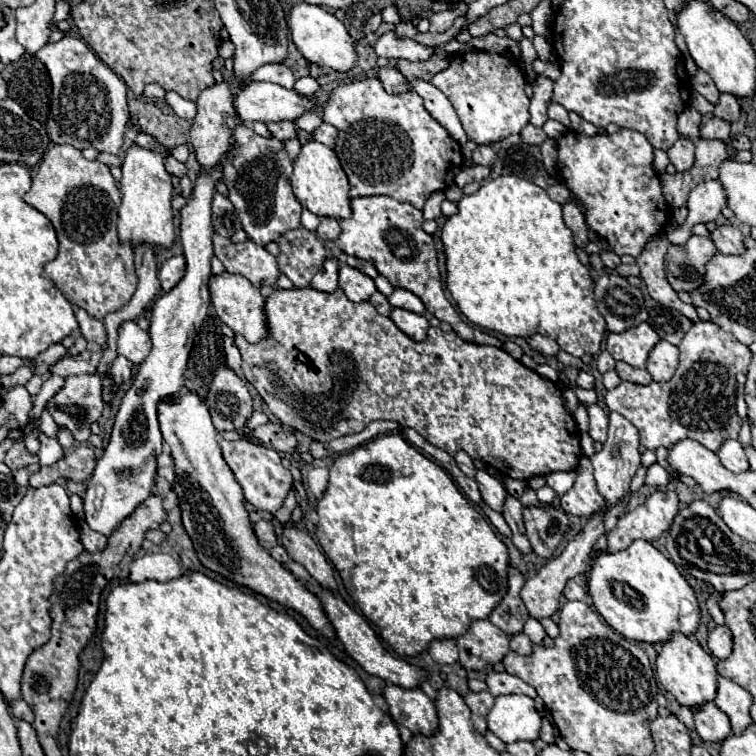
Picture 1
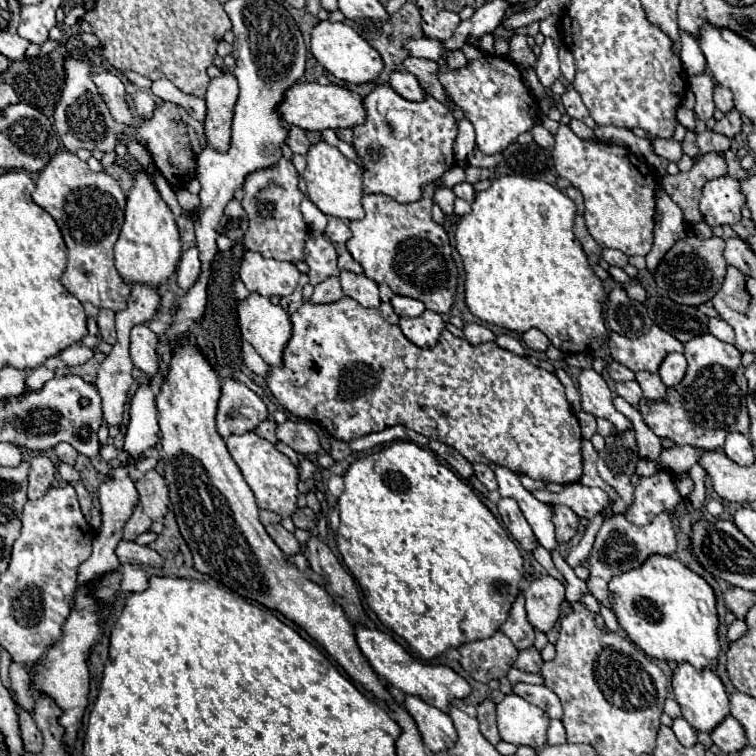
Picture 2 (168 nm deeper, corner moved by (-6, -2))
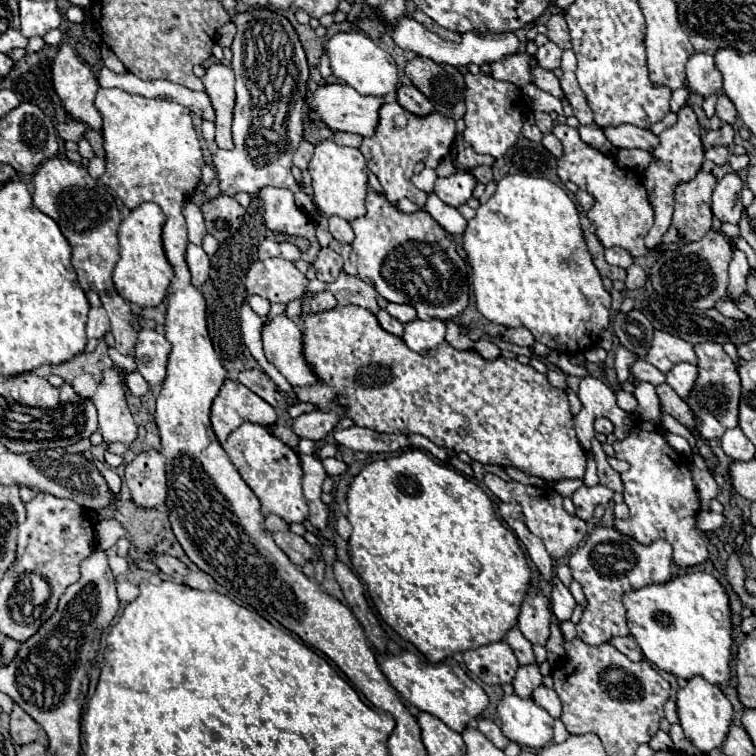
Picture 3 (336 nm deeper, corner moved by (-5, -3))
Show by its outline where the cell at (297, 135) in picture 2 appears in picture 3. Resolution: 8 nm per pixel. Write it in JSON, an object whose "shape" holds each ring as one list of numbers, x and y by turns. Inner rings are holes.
{"shape":[[302,140,300,146,298,146,298,150,294,152,294,166,298,166,300,170,304,170,308,166,310,158,312,158,312,150,314,150,314,146,310,142]]}

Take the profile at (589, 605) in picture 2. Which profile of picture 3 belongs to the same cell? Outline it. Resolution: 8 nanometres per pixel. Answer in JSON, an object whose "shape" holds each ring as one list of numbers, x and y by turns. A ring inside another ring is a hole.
{"shape":[[614,636,614,638,610,638,610,644,616,650,620,650,622,654,626,654,630,660,642,660,642,652,632,636]]}

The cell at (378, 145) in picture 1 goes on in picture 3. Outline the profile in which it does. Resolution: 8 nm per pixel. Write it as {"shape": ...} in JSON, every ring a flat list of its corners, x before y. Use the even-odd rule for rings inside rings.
{"shape":[[384,102,380,106,380,120,378,120,376,134,372,138,362,140,360,152,368,160,370,170,374,170,374,174,378,176,378,180,386,192,386,198,392,204,398,202,400,198,408,198,408,200,422,206,428,196,424,192,420,192,418,188,414,188,414,184,412,184,414,164,422,162,428,168,436,168,450,154,450,146,452,146,454,136,456,136,456,122,446,114,440,114,434,110,426,116,416,116,416,114,406,112,398,102],[394,114,406,114,408,116,406,130,392,130,392,124,394,124,392,116],[414,120,416,120,416,126,410,126],[388,132,392,132,392,134,388,134]]}

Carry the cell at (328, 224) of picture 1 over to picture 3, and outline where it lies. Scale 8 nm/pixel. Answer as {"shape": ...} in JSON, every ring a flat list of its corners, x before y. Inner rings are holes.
{"shape":[[332,216,330,218,330,234,334,236,334,240,338,240,340,244,344,244,344,242,352,242,354,240,354,232,352,232,352,228,350,228,350,224,344,220,344,218,340,218,340,216]]}

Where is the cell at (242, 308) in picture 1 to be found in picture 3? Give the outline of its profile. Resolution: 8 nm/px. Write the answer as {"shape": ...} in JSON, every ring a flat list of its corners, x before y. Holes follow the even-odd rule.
{"shape":[[276,316,262,326,264,354,268,362,292,384,292,386,310,386,316,382,308,364,300,356,302,328,288,316]]}

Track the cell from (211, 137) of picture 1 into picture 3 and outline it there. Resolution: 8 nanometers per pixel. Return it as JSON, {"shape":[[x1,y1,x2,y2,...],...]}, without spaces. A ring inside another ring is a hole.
{"shape":[[212,64,202,82,216,112,216,144,220,148,232,148,230,126,234,112,234,72,230,66]]}

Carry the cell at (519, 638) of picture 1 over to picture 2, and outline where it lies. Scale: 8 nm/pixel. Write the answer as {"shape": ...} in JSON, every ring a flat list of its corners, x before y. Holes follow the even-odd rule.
{"shape":[[531,647,531,649,525,649,525,651,519,653,515,667,517,667,519,671,523,671,523,673,539,673,541,663,543,663,541,653,539,653,535,647]]}

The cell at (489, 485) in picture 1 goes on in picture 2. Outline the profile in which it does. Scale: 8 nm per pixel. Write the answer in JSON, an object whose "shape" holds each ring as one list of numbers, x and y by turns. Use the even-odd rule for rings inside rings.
{"shape":[[499,499,497,509,499,509,499,515,501,515,505,527,507,527,509,533,513,535,513,539,519,541,519,545,521,545,527,553,531,553,531,551,539,545,539,541,537,541,537,537,533,535,531,525,527,523,525,515,521,513,517,501,515,501,515,499]]}

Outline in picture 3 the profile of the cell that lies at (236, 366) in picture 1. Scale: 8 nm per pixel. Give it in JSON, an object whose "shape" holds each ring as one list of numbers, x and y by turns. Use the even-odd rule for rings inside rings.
{"shape":[[246,370,238,376,238,380,244,386,248,386,254,394,258,394,262,400,266,400,268,404,276,406,276,384,260,370]]}

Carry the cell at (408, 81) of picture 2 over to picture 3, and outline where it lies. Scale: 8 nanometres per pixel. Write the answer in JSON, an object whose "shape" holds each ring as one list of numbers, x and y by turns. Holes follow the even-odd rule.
{"shape":[[400,84,396,90,396,96,398,96,398,104,412,114,424,116,434,110,432,102,414,84]]}

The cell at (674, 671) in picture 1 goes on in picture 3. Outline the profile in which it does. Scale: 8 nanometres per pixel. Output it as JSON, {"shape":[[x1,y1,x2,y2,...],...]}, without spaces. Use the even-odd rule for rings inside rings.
{"shape":[[694,676,686,680,686,686,678,688,676,708,680,716,680,726,684,728,686,738,696,748,700,748,702,752,710,752,712,748,718,748,724,742,728,734,728,726,732,722,732,704,716,684,710,684,702,676]]}

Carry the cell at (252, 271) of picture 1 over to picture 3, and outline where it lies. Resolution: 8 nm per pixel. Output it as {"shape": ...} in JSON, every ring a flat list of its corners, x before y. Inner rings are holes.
{"shape":[[270,258,266,262,256,260,246,274,246,290,250,294,258,294,262,298,268,298,270,302,282,302,282,304,292,302,306,292,306,284,308,284,306,276,292,262,288,262,284,258]]}

